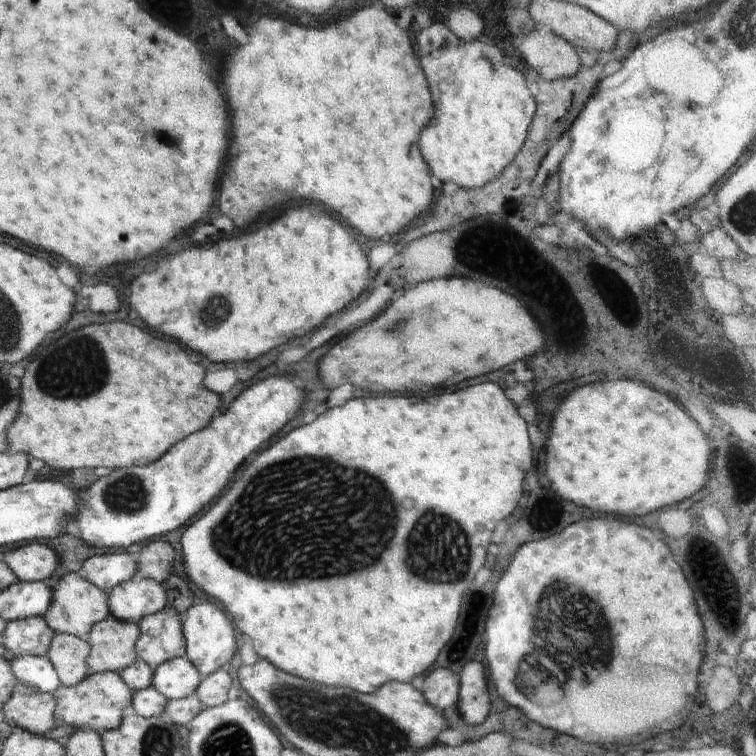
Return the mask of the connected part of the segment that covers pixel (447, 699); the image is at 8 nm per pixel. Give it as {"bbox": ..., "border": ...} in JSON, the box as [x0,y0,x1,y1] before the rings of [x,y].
{"bbox":[420,668,459,712],"border":[[[446,668],[434,670],[420,690],[426,702],[432,704],[438,712],[453,708],[458,702],[459,679],[452,671]]]}

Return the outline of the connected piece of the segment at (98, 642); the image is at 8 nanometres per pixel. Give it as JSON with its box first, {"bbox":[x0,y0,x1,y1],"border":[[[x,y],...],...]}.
{"bbox":[86,614,139,673],"border":[[[112,614],[96,622],[86,635],[90,645],[88,668],[92,673],[122,672],[137,659],[135,644],[139,634],[137,623],[120,621]]]}

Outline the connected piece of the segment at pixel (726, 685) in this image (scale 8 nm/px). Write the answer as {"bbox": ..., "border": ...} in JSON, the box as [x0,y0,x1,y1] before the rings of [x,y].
{"bbox":[700,665,742,712],"border":[[[716,665],[713,670],[712,678],[700,687],[704,688],[708,706],[714,711],[724,712],[740,698],[742,684],[731,668]]]}

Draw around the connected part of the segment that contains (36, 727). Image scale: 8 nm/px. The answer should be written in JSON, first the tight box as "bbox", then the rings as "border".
{"bbox":[2,683,59,736],"border":[[[18,683],[14,686],[12,696],[4,702],[2,711],[7,724],[44,736],[59,725],[54,718],[55,706],[52,693],[38,692]]]}

